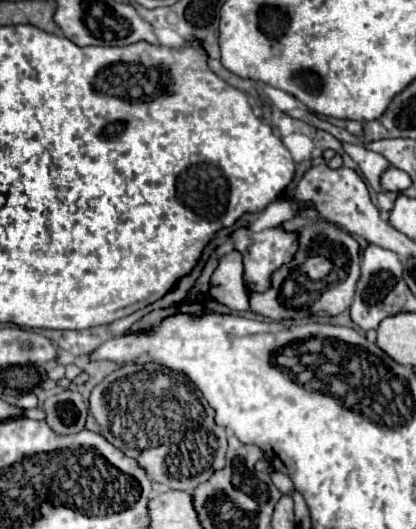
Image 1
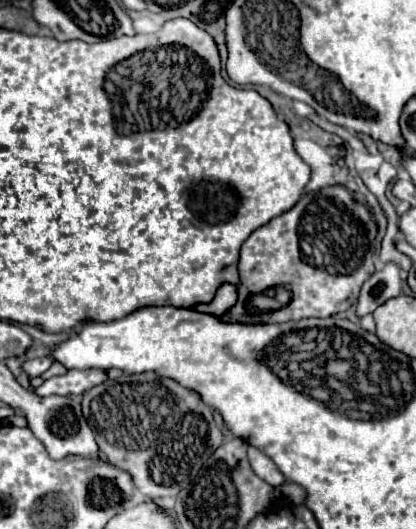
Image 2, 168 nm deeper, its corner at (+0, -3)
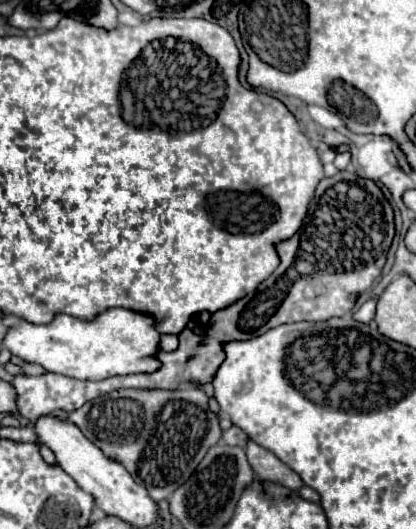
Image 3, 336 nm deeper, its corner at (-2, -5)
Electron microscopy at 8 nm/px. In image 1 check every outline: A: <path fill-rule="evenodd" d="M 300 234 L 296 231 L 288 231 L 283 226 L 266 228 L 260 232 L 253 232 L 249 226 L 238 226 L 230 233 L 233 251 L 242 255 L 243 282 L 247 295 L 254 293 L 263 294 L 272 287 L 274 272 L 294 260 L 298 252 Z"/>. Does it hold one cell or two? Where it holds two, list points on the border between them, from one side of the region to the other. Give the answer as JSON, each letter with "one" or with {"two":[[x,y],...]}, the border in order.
{"A":"one"}

